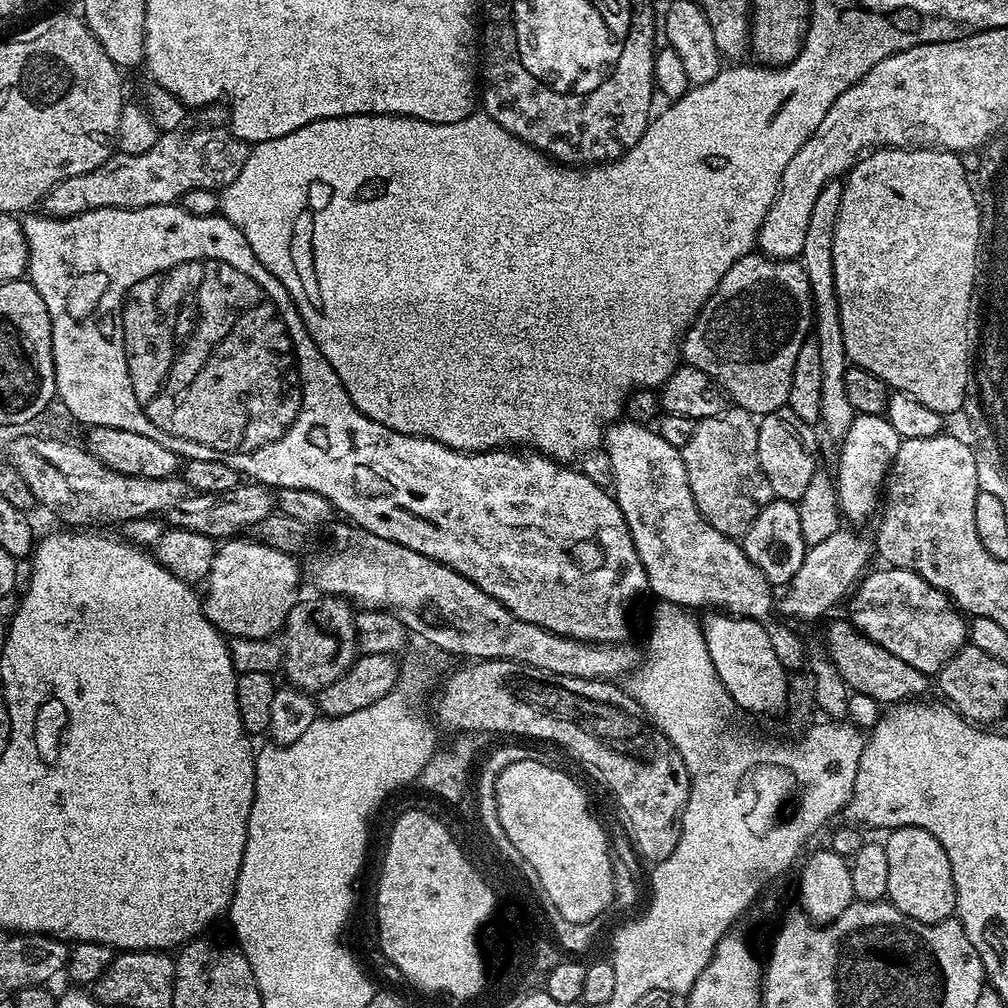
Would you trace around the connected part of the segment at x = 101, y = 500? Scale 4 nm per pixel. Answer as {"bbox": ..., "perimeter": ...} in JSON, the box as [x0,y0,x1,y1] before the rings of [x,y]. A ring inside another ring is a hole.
{"bbox":[8,436,193,526],"perimeter":[[[20,436],[8,448],[11,467],[26,478],[37,505],[57,512],[68,526],[119,525],[125,520],[166,514],[170,506],[193,495],[188,481],[179,475],[138,478],[112,470],[85,447],[51,440],[48,436]]]}

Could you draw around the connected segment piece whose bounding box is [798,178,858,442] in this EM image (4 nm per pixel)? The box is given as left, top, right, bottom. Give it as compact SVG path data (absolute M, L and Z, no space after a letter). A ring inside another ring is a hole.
M840 178L822 186L818 199L810 209L810 222L806 226L806 238L802 241L802 250L798 257L812 287L814 339L818 342L818 354L822 358L822 432L824 428L825 434L833 442L843 440L846 430L850 430L850 422L858 415L850 406L850 398L846 398L844 371L849 368L850 361L844 352L840 303L834 282L834 234L838 226L838 210L842 210L843 189L844 180Z

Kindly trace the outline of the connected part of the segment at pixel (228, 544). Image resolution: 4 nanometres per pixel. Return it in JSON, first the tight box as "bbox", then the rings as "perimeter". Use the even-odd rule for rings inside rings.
{"bbox":[202,538,300,638],"perimeter":[[[229,538],[217,547],[216,557],[212,563],[212,568],[208,572],[208,579],[206,587],[208,593],[205,591],[202,596],[202,603],[204,606],[204,613],[206,618],[213,624],[219,632],[224,633],[225,637],[231,638],[234,636],[241,636],[242,638],[272,638],[283,629],[286,618],[290,614],[290,610],[295,606],[300,592],[300,568],[296,565],[297,557],[295,555],[283,552],[282,550],[274,550],[265,544],[259,544],[257,540],[251,538]]]}

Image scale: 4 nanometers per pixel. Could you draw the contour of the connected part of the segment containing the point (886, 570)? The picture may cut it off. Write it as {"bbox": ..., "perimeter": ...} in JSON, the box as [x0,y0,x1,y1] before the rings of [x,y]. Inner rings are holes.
{"bbox":[851,566,968,674],"perimeter":[[[887,566],[871,572],[855,585],[851,593],[851,624],[870,638],[870,642],[878,642],[880,648],[902,658],[902,662],[915,672],[939,674],[968,640],[968,624],[960,609],[946,593],[930,587],[917,572]]]}

